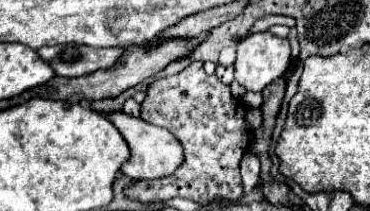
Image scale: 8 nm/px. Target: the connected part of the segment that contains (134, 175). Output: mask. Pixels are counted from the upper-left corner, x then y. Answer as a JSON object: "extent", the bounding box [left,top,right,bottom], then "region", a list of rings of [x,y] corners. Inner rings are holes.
{"extent":[108,111,182,181],"region":[[[112,111],[108,113],[108,119],[116,125],[116,129],[122,133],[122,137],[126,139],[128,147],[130,147],[130,159],[122,165],[122,173],[134,181],[138,179],[158,179],[158,177],[166,177],[172,175],[174,169],[180,167],[182,163],[182,145],[178,143],[178,139],[164,127],[156,127],[148,121],[144,121],[142,117],[134,117],[128,115],[124,111]]]}

